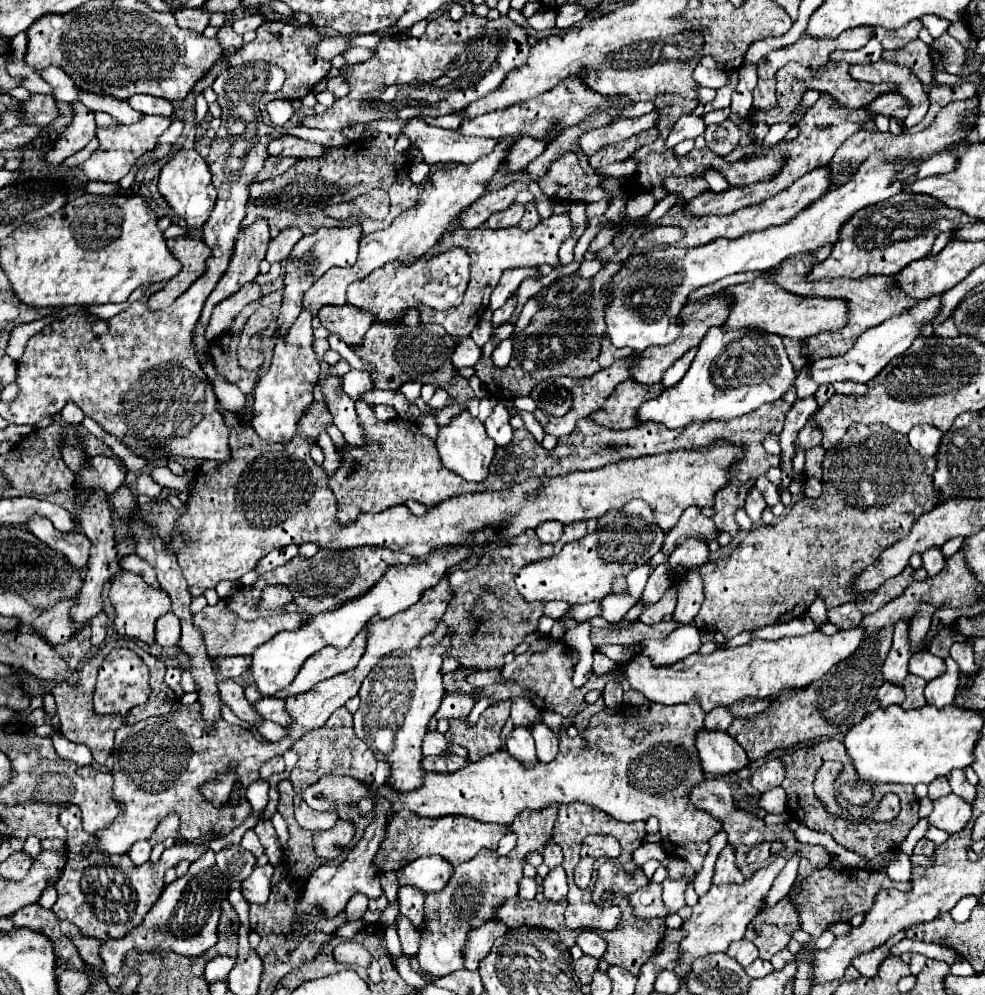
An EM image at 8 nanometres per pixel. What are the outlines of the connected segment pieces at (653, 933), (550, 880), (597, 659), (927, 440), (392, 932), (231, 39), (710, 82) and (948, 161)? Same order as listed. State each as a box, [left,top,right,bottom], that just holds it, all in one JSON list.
[[599,894,664,976],[542,866,568,902],[594,654,616,676],[908,426,942,456],[386,924,400,958],[216,24,242,48],[692,58,728,88],[910,146,956,180]]

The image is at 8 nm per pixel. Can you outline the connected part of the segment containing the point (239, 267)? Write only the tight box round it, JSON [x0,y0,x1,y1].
[192,218,270,354]

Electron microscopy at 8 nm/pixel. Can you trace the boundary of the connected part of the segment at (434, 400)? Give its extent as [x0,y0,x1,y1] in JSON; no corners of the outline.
[427,389,450,409]

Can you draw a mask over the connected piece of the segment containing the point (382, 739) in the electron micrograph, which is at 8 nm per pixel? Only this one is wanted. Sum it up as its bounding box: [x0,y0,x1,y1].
[354,636,450,794]

